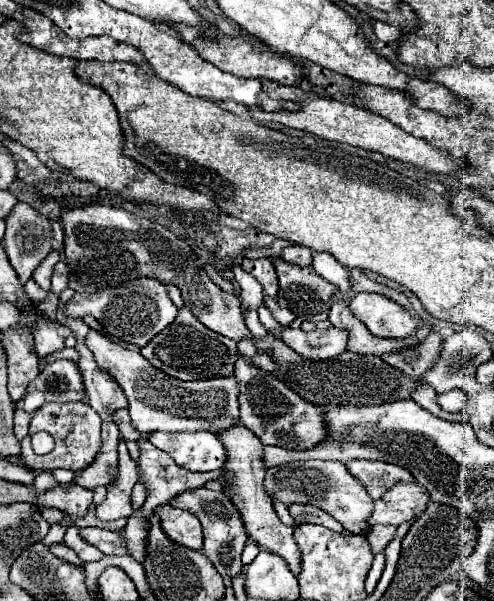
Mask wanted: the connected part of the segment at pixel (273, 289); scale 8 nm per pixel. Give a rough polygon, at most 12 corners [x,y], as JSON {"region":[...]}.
{"region":[[244,258],[242,268],[262,284],[276,298],[278,276],[272,260]]}

